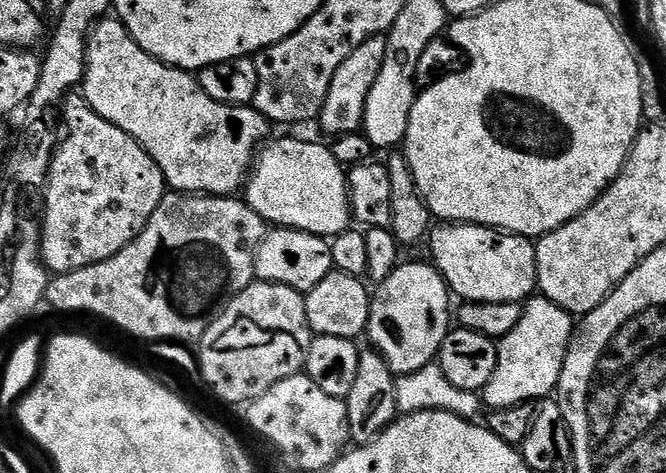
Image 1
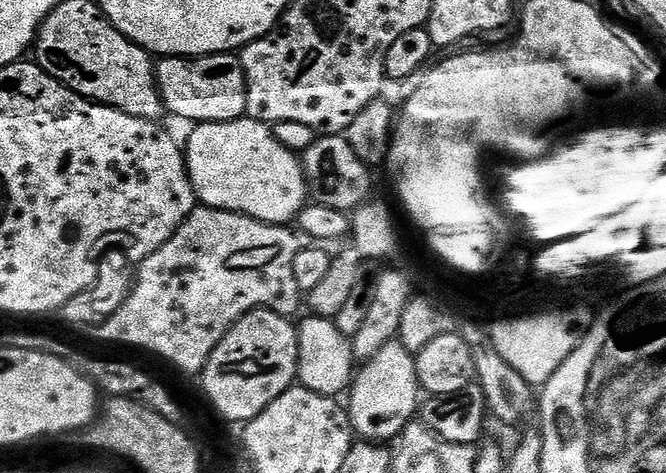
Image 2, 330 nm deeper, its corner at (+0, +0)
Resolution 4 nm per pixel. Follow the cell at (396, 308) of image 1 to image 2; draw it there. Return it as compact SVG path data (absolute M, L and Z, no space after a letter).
M398 342L382 346L374 358L363 361L346 396L352 431L364 442L392 442L406 425L413 423L422 403L422 389L416 373L416 357Z

